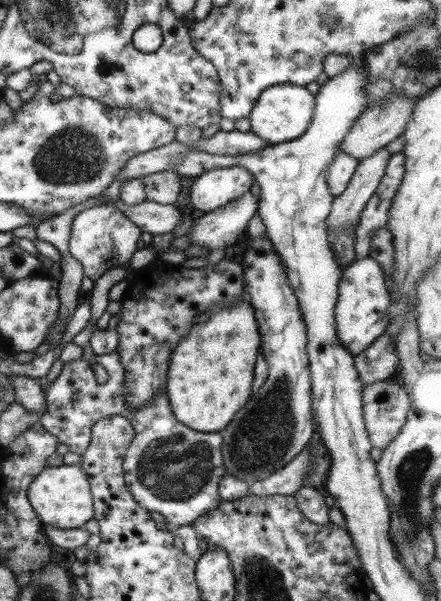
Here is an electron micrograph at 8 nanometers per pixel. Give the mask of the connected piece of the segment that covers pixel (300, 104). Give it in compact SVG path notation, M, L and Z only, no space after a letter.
M274 84L261 91L251 113L249 124L251 133L259 136L269 145L293 140L307 130L314 112L314 96L309 94L305 87L292 84Z

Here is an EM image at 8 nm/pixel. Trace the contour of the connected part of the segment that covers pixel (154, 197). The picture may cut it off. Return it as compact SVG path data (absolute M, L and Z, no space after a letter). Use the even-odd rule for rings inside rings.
M163 170L141 177L145 198L159 204L173 204L181 192L179 176L175 171Z

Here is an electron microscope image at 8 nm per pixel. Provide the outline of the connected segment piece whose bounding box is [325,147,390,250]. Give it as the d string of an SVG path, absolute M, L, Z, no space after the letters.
M383 147L373 152L373 155L361 159L349 179L347 188L331 200L331 210L325 218L330 250L332 239L339 229L349 229L357 224L361 211L383 176L389 156L389 152Z

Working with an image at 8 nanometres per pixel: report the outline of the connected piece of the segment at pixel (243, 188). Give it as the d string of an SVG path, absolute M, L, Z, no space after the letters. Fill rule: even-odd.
M241 166L213 168L193 181L189 202L195 210L211 212L249 191L255 178Z

